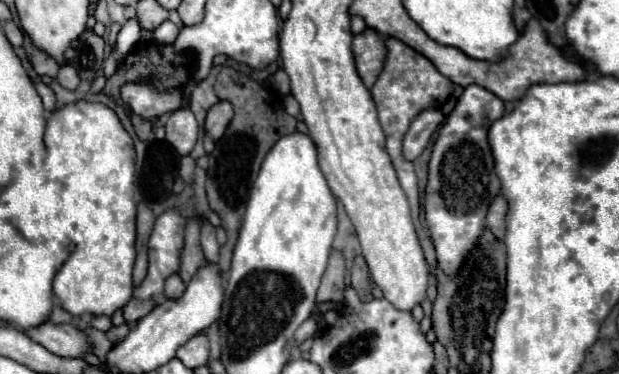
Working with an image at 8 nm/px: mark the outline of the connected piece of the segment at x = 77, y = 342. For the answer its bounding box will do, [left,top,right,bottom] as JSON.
[25,322,93,358]

